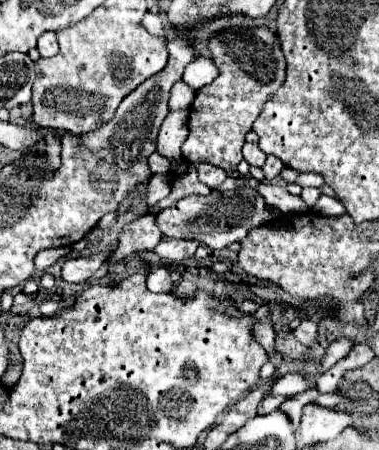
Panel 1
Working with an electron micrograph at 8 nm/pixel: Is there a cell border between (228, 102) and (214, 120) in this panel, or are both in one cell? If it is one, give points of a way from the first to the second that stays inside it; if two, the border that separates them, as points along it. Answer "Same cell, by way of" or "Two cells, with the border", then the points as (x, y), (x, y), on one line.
Same cell, by way of (217, 108)

